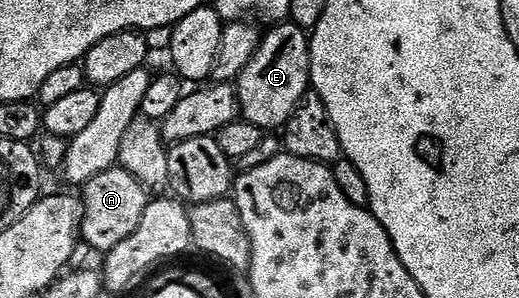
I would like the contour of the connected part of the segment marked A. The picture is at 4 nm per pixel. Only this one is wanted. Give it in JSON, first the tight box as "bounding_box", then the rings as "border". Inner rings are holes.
{"bounding_box":[80,167,151,254],"border":[[[112,167],[104,170],[104,174],[96,174],[84,185],[80,192],[82,205],[82,223],[80,225],[80,240],[83,245],[95,248],[99,254],[105,254],[117,246],[140,226],[140,218],[144,218],[144,210],[150,204],[151,193],[128,170]]]}

